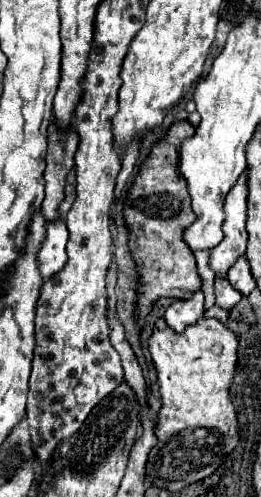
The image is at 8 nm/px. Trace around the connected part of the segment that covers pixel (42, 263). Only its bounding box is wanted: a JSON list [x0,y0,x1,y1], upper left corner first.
[37,219,69,281]

